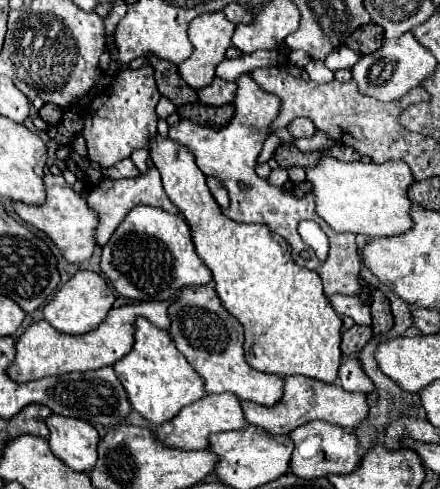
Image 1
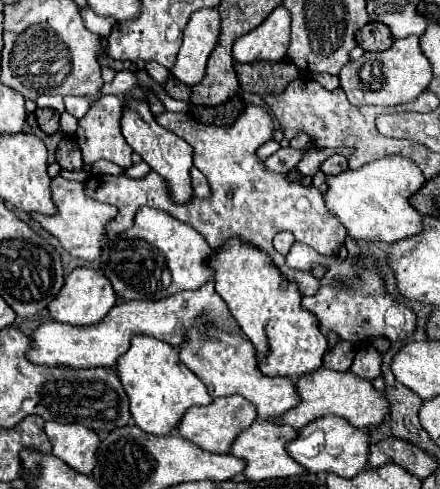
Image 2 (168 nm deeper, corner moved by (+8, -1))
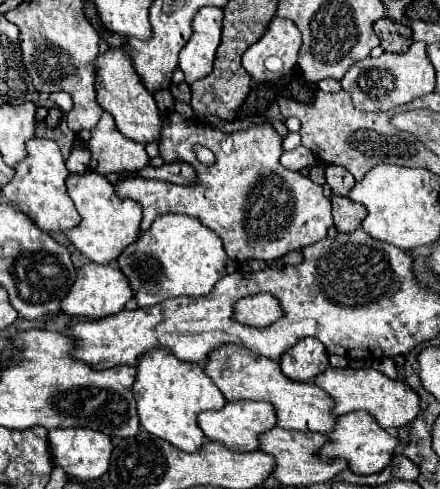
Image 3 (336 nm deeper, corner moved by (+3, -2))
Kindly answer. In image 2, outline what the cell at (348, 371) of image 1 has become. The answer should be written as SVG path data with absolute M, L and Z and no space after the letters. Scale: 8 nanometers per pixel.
M366 346L366 348L358 350L358 354L350 366L350 372L362 380L374 380L380 376L380 362L382 362L380 354L372 346Z

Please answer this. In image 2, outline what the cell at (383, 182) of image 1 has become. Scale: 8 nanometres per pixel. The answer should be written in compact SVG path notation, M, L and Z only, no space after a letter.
M386 156L376 162L370 162L358 170L346 170L336 176L326 176L326 194L324 194L324 204L332 216L340 220L340 224L348 230L348 236L352 240L370 240L370 242L396 242L408 236L414 236L422 230L422 218L420 214L410 206L408 198L424 184L424 176L420 168L410 162L408 158L402 156Z

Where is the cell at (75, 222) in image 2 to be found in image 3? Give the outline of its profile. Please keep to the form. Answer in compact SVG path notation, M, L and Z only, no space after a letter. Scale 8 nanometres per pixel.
M87 171L83 175L69 175L67 191L75 203L75 209L83 217L83 221L73 231L67 231L67 237L87 259L95 263L115 261L125 247L129 247L139 239L141 235L139 225L143 219L141 205L133 199L121 199L115 193L113 185L107 181L107 177L95 171Z

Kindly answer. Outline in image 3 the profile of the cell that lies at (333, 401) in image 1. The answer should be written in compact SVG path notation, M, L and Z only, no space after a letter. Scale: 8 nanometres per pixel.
M327 367L321 375L315 377L315 383L335 399L335 407L333 407L335 415L345 415L351 411L369 411L381 423L383 429L403 427L421 413L419 395L407 383L389 379L387 375L379 373L373 367L365 367L365 369Z

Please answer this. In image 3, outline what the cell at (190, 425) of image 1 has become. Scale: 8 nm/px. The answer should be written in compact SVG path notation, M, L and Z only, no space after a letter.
M229 401L219 411L205 411L199 415L199 427L209 441L221 441L233 451L259 451L259 435L277 425L275 407L263 401Z

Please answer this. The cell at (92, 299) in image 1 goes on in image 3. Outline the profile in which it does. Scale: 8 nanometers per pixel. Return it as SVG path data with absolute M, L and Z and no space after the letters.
M87 263L77 271L77 279L67 293L67 297L61 303L61 311L73 317L91 317L91 319L101 319L113 313L119 313L125 309L127 301L133 297L131 285L127 277L111 265L97 265L97 263Z

